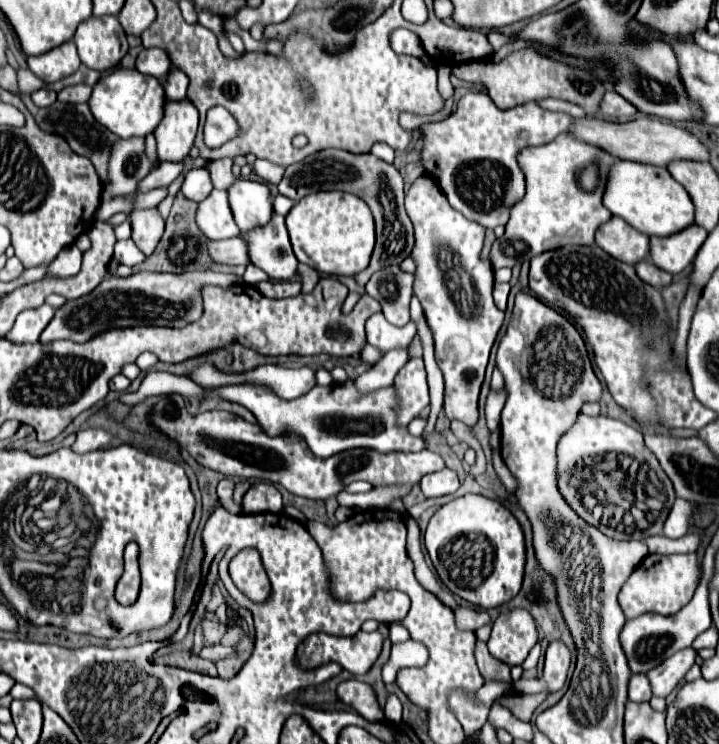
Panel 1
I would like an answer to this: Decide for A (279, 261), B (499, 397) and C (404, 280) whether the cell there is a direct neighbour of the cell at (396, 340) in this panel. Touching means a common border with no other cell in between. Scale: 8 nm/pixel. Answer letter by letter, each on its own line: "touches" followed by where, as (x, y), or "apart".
A: apart
B: apart
C: touches (392, 323)

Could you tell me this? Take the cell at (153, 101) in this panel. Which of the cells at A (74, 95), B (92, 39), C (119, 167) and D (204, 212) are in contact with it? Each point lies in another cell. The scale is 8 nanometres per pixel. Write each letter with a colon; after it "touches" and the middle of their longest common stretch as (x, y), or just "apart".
A: touches (90, 94)
B: touches (112, 69)
C: touches (131, 137)
D: apart

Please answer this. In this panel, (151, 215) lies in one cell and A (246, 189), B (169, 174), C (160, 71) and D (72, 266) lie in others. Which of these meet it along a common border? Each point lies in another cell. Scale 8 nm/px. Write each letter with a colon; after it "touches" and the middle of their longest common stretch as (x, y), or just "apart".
A: apart
B: apart
C: apart
D: apart

